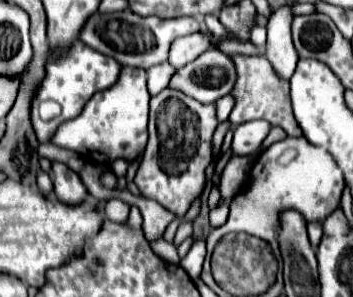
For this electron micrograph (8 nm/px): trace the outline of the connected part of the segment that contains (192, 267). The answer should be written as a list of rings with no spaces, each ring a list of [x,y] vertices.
[[[193,237],[193,245],[189,249],[189,253],[185,255],[185,259],[181,259],[181,267],[189,273],[191,279],[197,279],[201,273],[201,265],[205,259],[205,239],[203,237]]]

